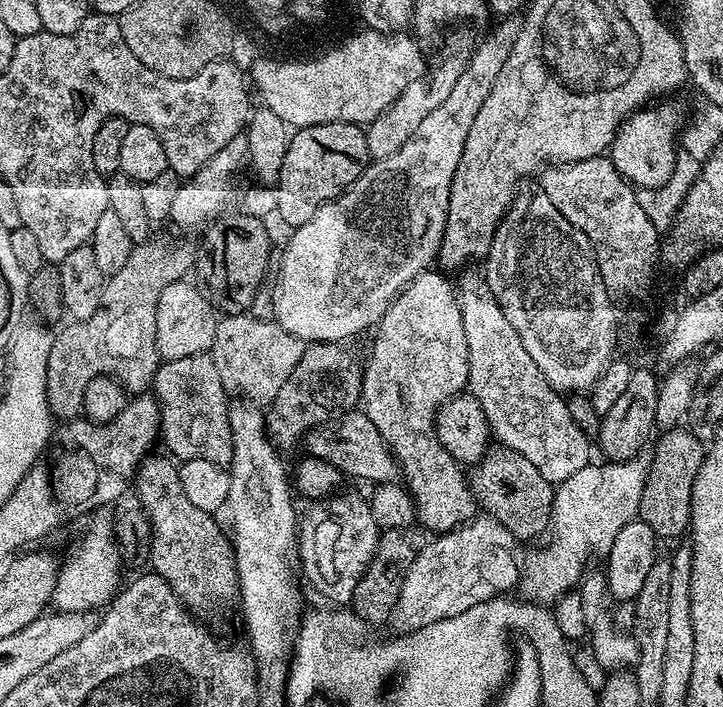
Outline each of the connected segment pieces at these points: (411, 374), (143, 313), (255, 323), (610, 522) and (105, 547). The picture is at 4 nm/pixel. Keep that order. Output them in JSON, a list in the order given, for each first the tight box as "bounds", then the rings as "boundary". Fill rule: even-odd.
[{"bounds":[360,270,477,534],"boundary":[[[440,270],[419,272],[390,302],[386,314],[374,329],[372,353],[363,365],[364,382],[360,391],[362,411],[374,422],[378,434],[388,443],[396,459],[403,483],[416,507],[416,519],[432,534],[453,532],[477,515],[476,495],[470,487],[465,469],[446,450],[436,433],[436,409],[448,399],[468,388],[468,354],[463,333],[462,314],[453,283]]]},{"bounds":[46,238,182,421],"boundary":[[[149,238],[133,247],[126,266],[104,281],[100,304],[85,320],[72,320],[52,337],[46,366],[48,410],[57,421],[77,419],[84,407],[84,388],[94,378],[111,376],[125,393],[144,394],[160,369],[156,345],[156,307],[158,298],[182,272],[172,268],[172,244]]]},{"bounds":[210,314,305,406],"boundary":[[[224,314],[217,319],[210,355],[214,358],[214,366],[218,366],[225,392],[241,392],[245,401],[268,406],[278,390],[282,390],[286,378],[294,374],[294,366],[298,366],[305,347],[305,341],[282,330],[282,326],[272,320],[259,320],[251,314]]]},{"bounds":[518,454,649,605],"boundary":[[[644,454],[635,460],[623,462],[604,462],[601,465],[591,462],[555,485],[552,541],[545,548],[534,549],[525,560],[523,557],[518,585],[519,595],[523,599],[551,605],[573,591],[584,579],[589,571],[588,559],[595,552],[600,558],[607,557],[610,546],[614,546],[618,530],[640,515],[642,490],[648,477],[649,463],[649,457]]]},{"bounds":[55,523,122,612],"boundary":[[[111,523],[92,524],[88,533],[80,540],[76,556],[59,565],[56,573],[55,607],[61,612],[92,612],[107,605],[121,587],[120,564],[122,556],[114,539],[114,528]]]}]

